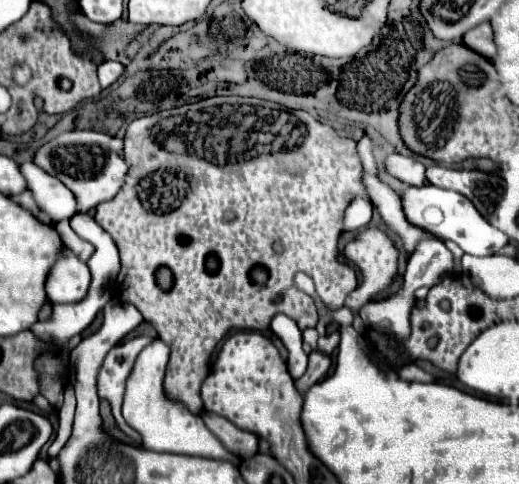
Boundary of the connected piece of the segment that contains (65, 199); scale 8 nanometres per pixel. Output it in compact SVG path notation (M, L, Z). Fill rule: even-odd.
M22 163L20 169L28 181L30 191L34 193L38 207L50 215L52 223L72 219L78 213L76 197L62 181L50 173L44 173L44 169L40 169L36 163Z

